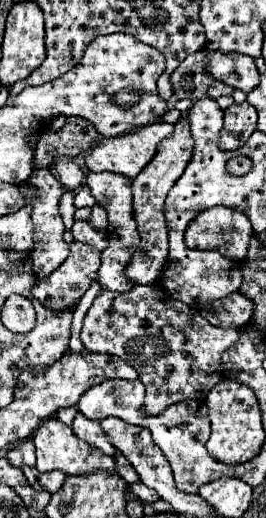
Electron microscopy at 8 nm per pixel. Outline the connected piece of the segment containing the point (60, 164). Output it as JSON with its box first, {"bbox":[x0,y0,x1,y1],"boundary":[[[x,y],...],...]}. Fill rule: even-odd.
{"bbox":[54,159,84,191],"boundary":[[[58,159],[58,161],[54,161],[54,171],[56,171],[58,179],[62,181],[62,185],[66,189],[76,191],[82,185],[80,181],[84,179],[84,175],[82,175],[80,167],[72,159]]]}

